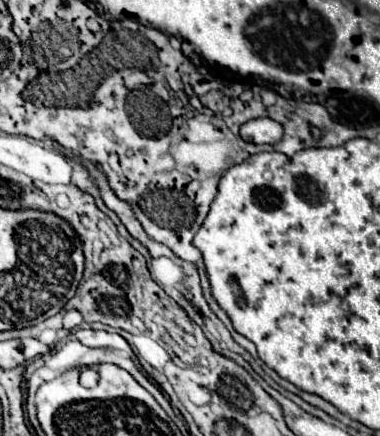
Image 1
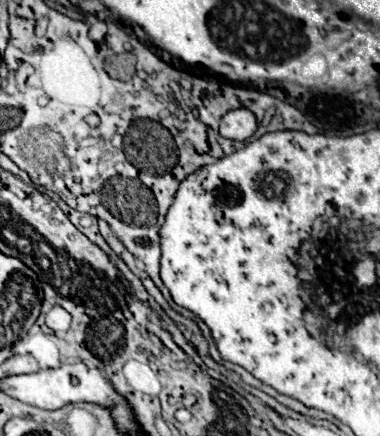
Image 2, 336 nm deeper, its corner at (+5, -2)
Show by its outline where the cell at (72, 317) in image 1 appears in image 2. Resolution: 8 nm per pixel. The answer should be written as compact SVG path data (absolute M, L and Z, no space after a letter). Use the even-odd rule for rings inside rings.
M58 305L52 307L52 309L46 313L46 325L48 325L52 331L56 331L56 333L68 331L70 321L72 321L72 315L68 315L68 311L62 309L62 307L58 307Z

